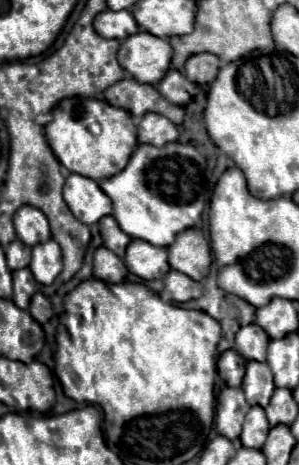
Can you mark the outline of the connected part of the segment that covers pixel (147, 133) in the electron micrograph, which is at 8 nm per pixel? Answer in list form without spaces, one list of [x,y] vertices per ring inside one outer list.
[[[146,114],[138,126],[138,142],[152,144],[152,146],[164,146],[178,140],[178,128],[160,114]]]

